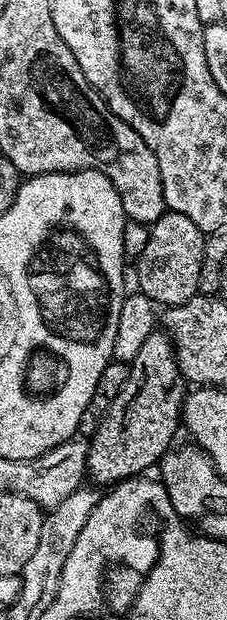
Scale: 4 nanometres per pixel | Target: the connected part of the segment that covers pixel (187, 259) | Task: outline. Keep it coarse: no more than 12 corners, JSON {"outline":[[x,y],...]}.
{"outline":[[166,211],[136,258],[136,288],[161,307],[198,296],[206,234]]}

